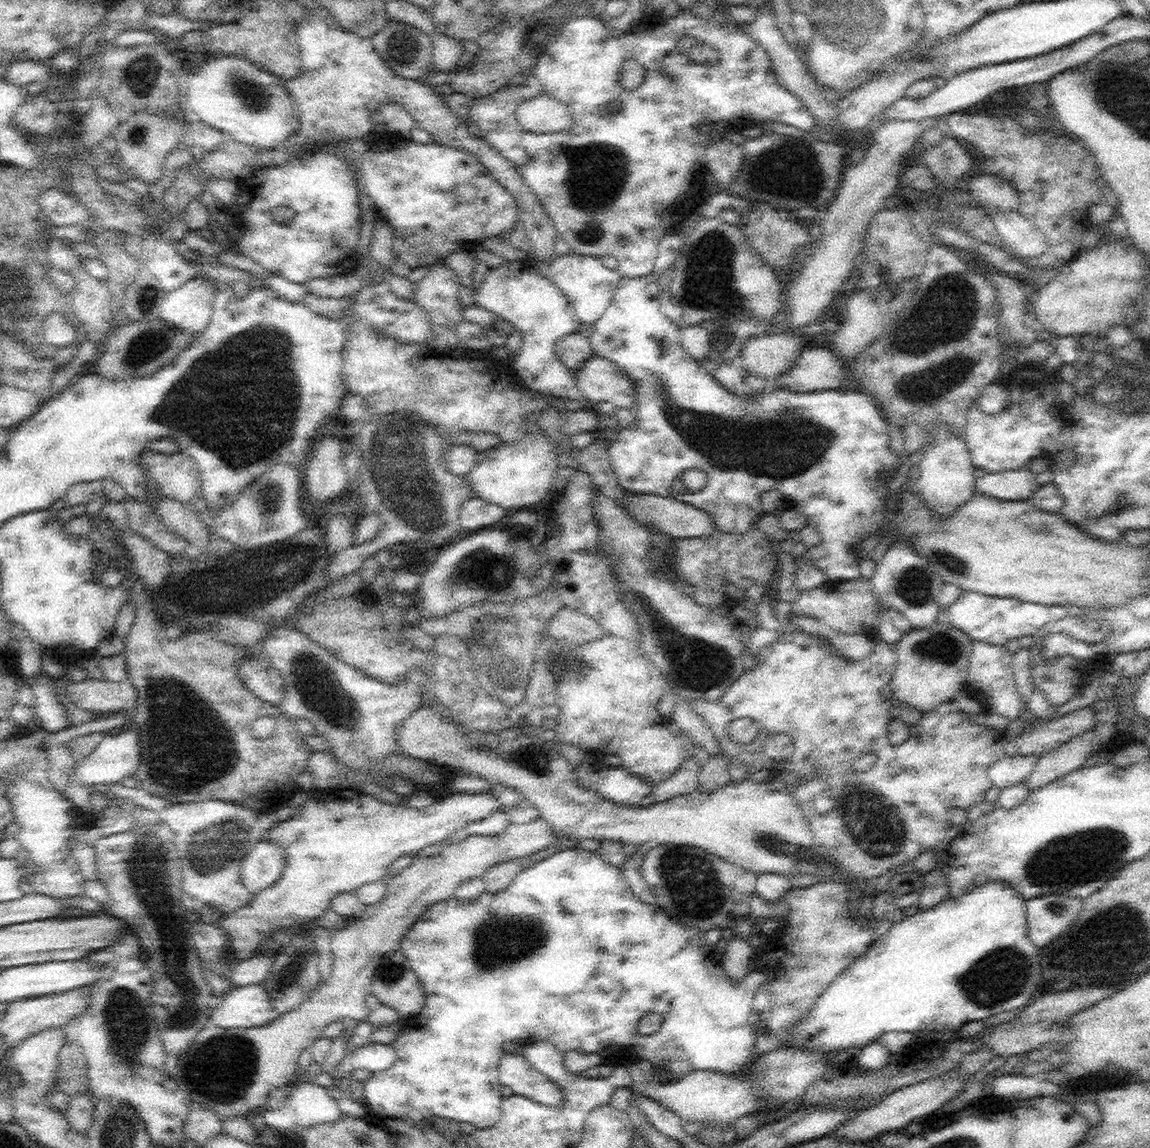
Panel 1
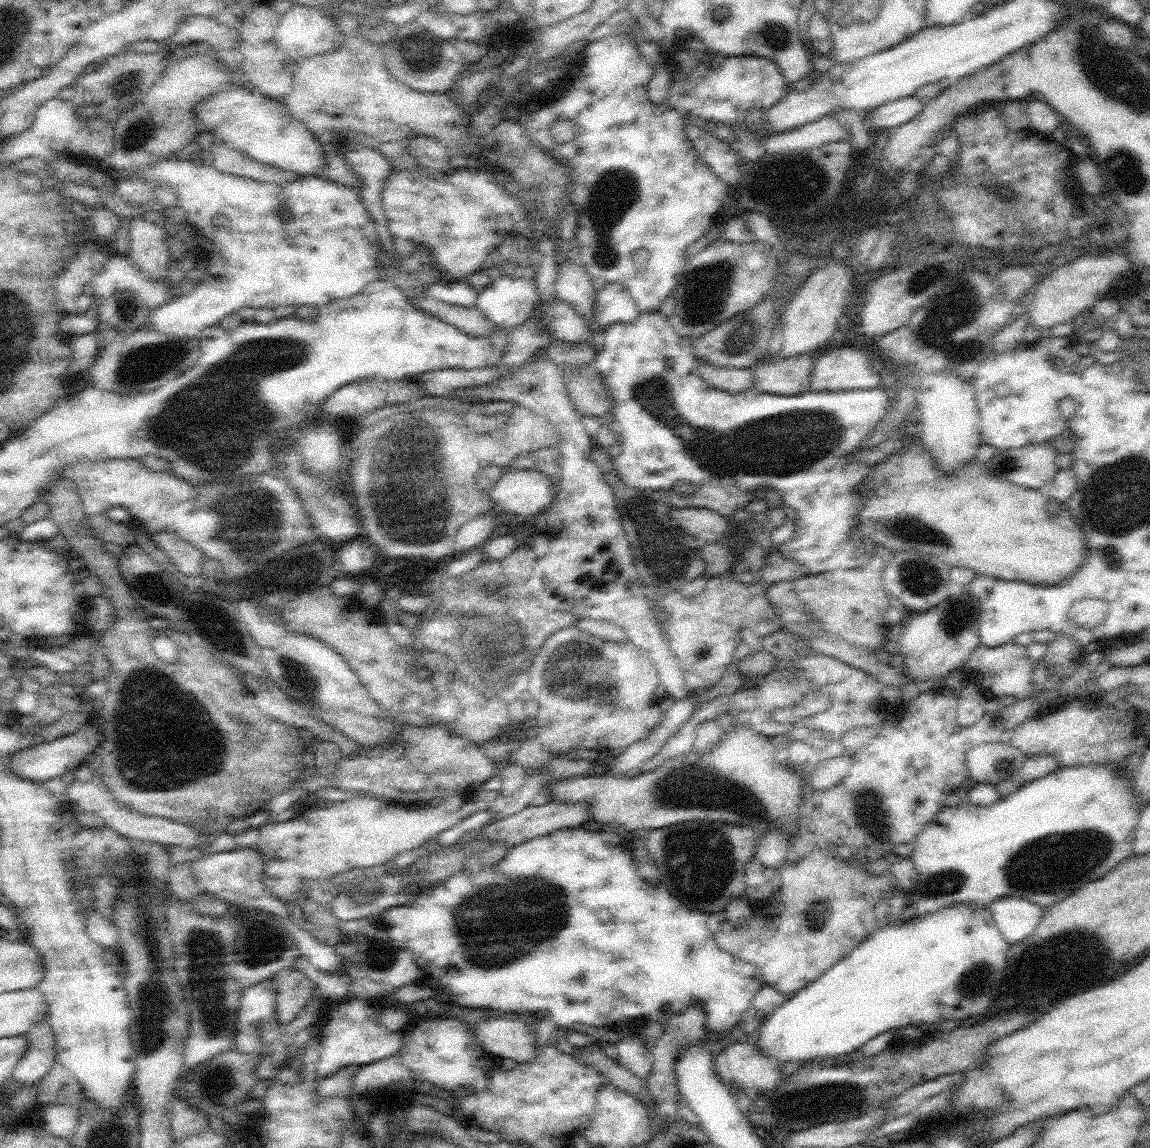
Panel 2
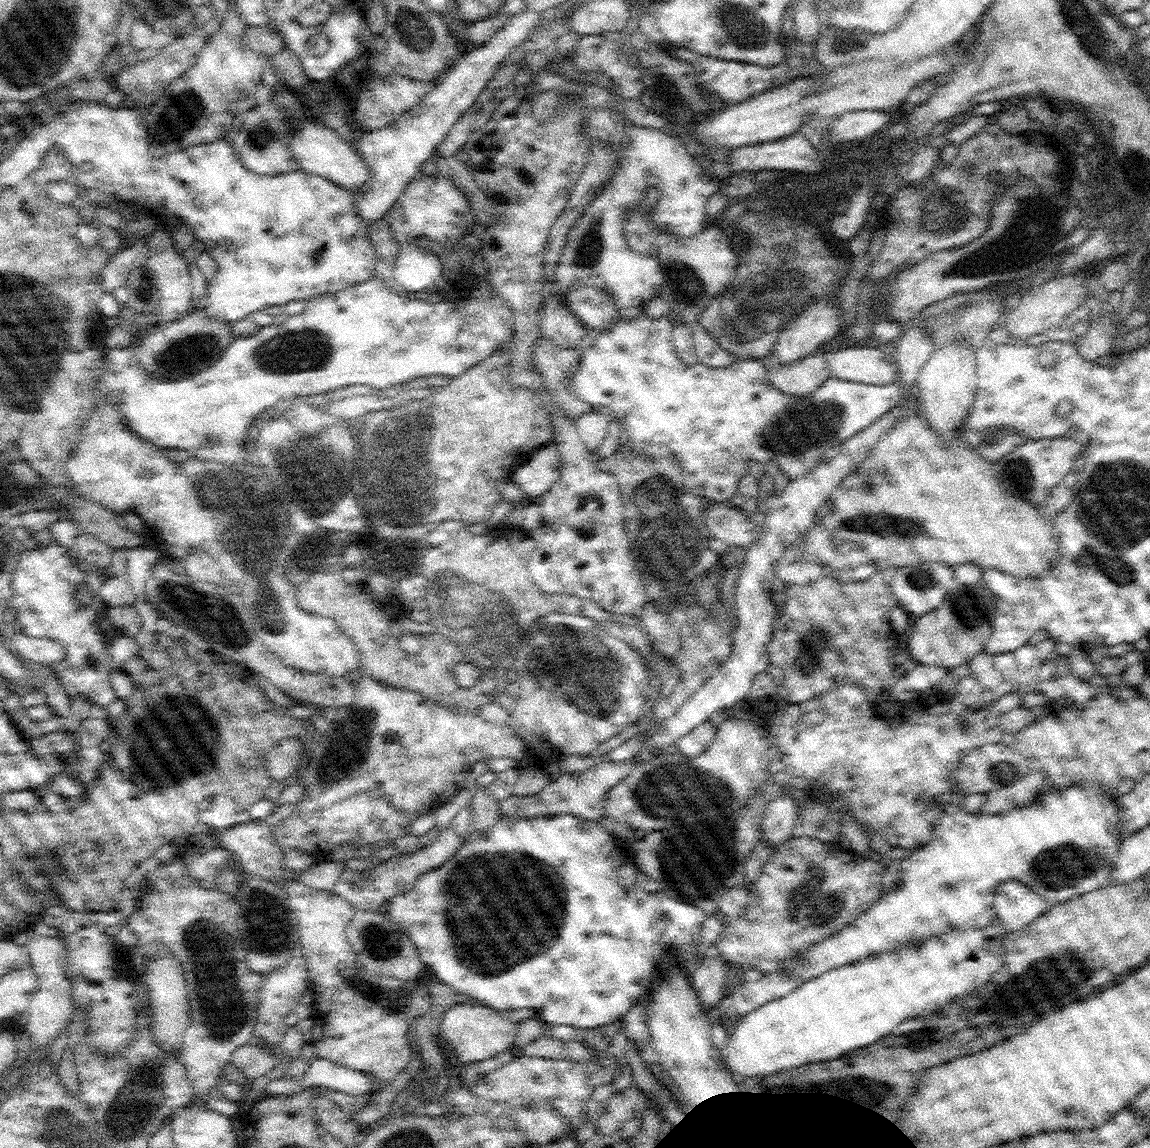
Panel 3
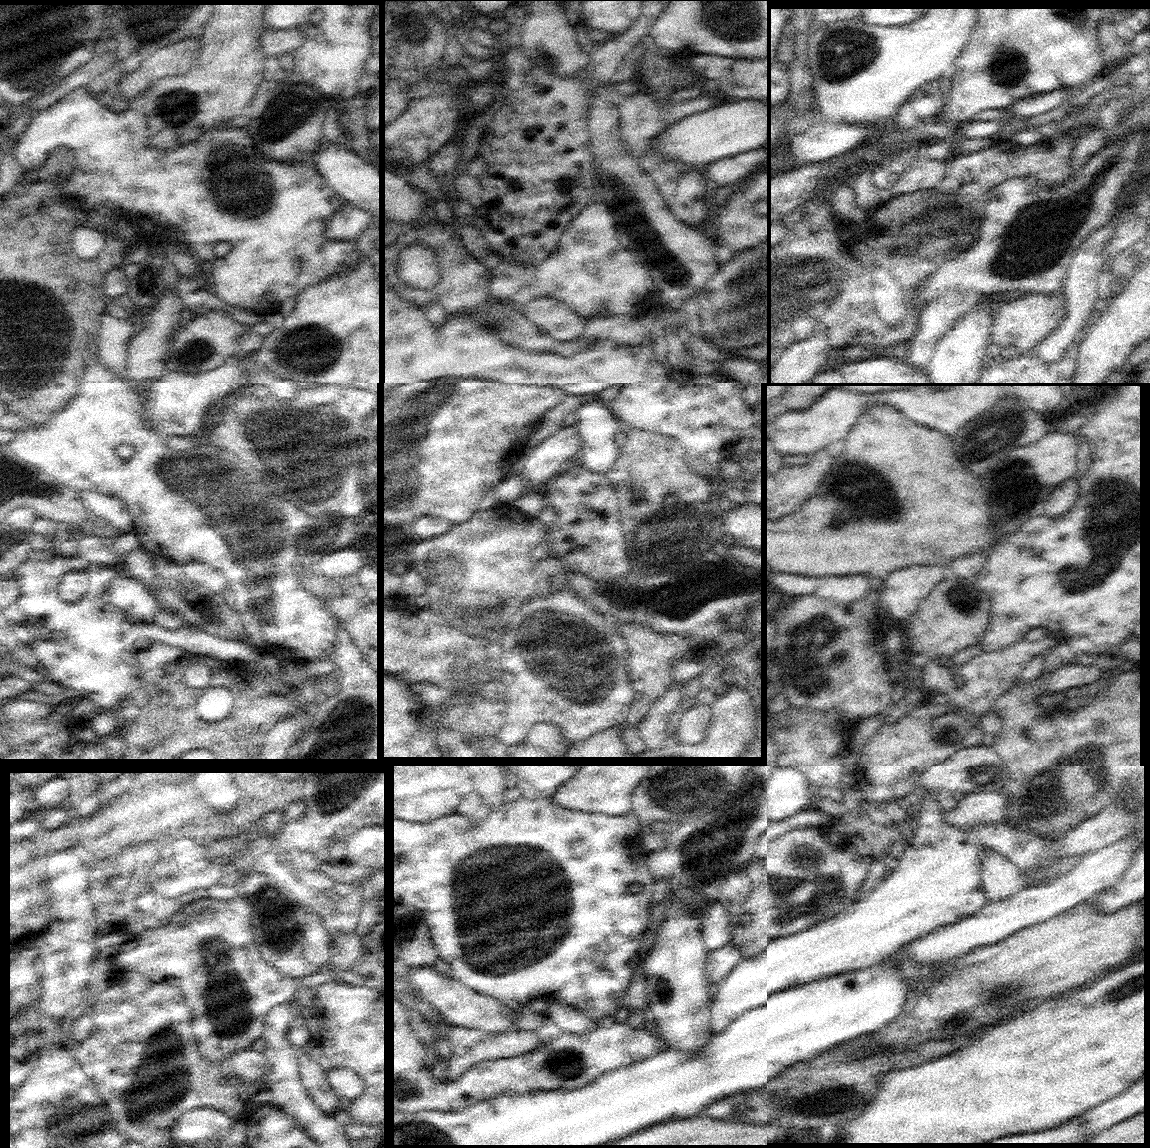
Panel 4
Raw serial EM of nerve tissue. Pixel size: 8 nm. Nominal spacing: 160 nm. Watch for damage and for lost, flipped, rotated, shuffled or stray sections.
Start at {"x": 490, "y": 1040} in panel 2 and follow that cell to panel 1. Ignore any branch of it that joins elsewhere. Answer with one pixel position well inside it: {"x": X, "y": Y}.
{"x": 515, "y": 1071}

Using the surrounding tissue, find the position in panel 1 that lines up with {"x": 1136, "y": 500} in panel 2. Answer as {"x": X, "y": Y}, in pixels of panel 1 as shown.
{"x": 1126, "y": 516}

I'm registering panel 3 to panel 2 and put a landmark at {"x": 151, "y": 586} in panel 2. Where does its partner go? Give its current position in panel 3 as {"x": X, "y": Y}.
{"x": 162, "y": 588}

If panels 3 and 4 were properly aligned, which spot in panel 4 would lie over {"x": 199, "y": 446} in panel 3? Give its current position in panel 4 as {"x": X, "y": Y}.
{"x": 192, "y": 439}

